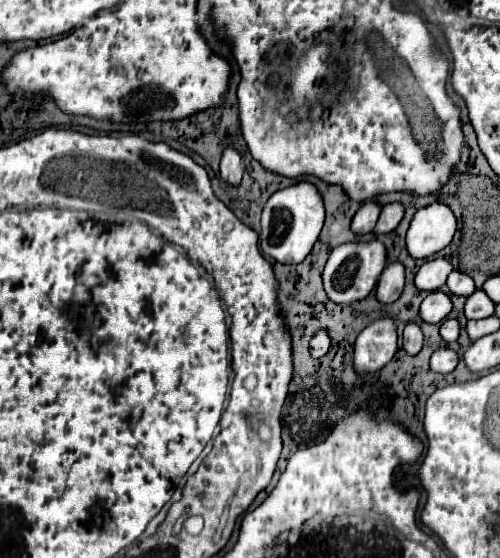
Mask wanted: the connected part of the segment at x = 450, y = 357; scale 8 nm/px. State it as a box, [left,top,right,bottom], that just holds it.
[431,348,459,374]

